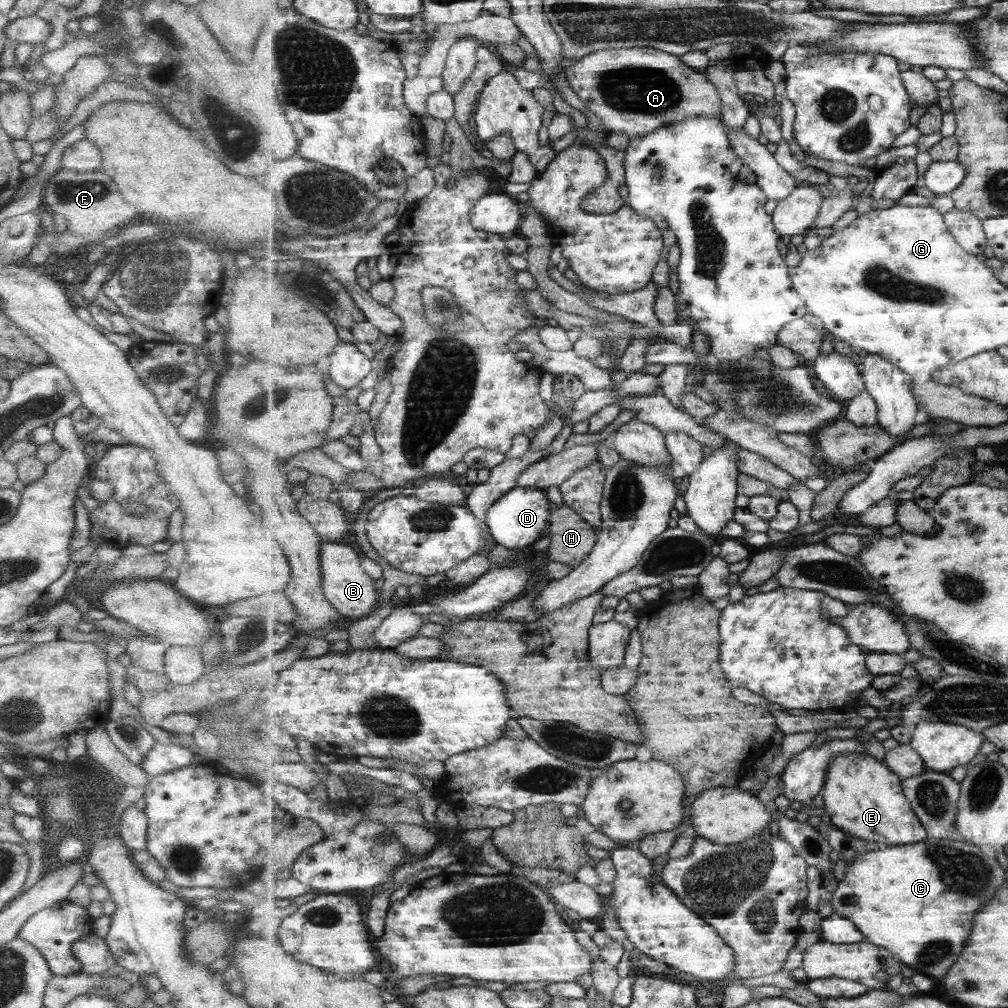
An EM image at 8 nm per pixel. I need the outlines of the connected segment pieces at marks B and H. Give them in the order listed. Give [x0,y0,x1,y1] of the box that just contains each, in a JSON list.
[[322,540,380,618],[546,503,598,568]]

